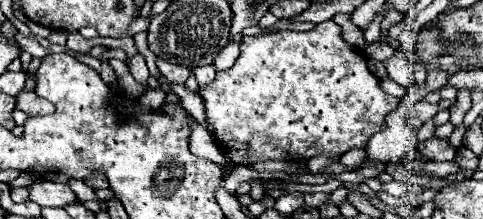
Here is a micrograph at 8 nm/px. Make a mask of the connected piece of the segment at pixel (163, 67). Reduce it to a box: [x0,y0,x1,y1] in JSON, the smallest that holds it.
[158,62,190,84]

